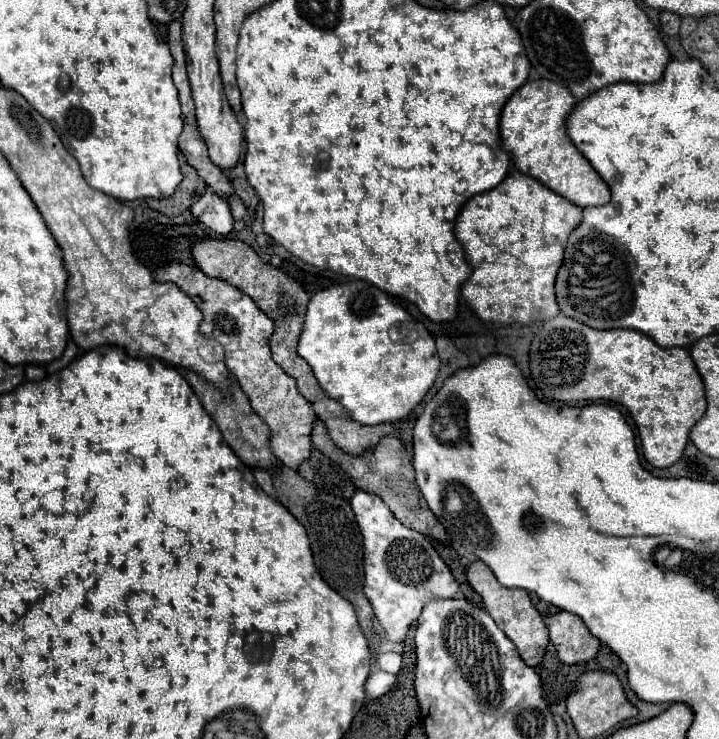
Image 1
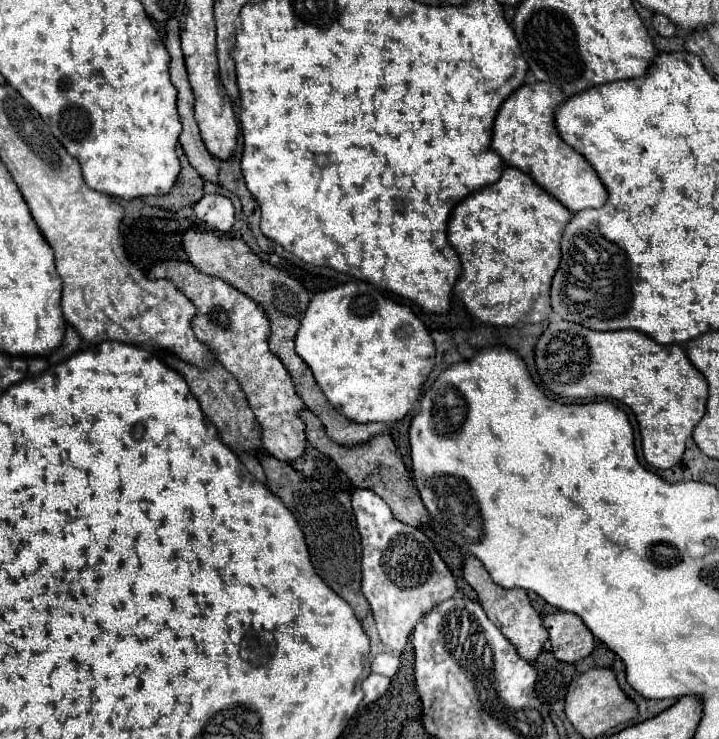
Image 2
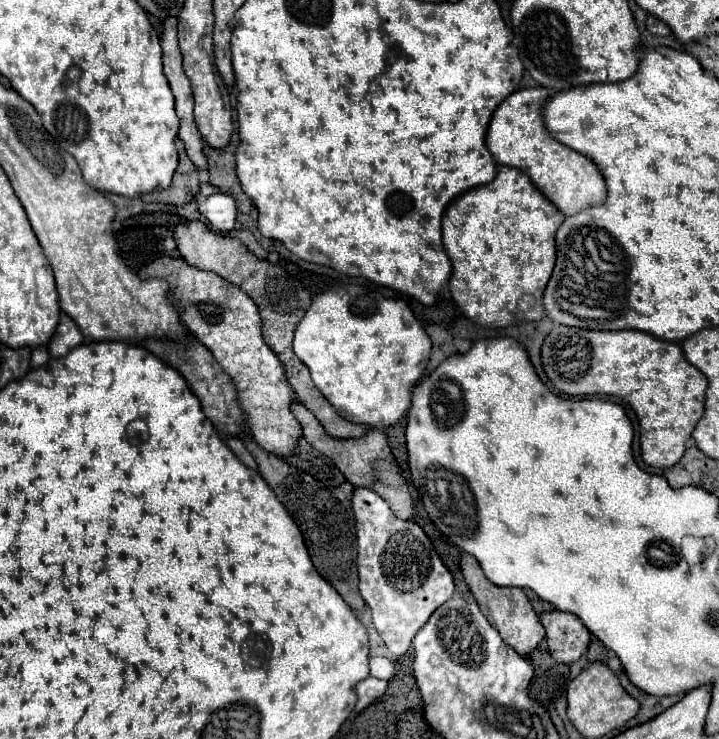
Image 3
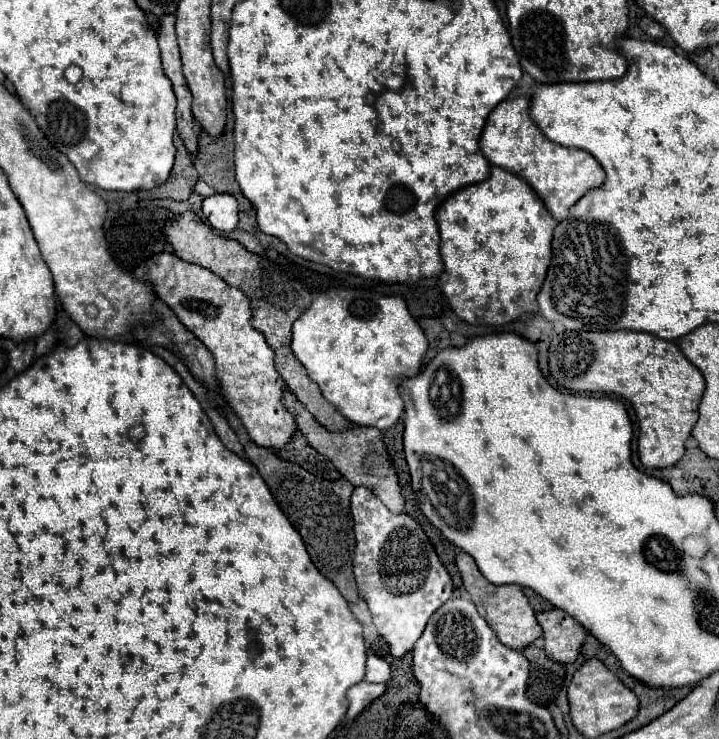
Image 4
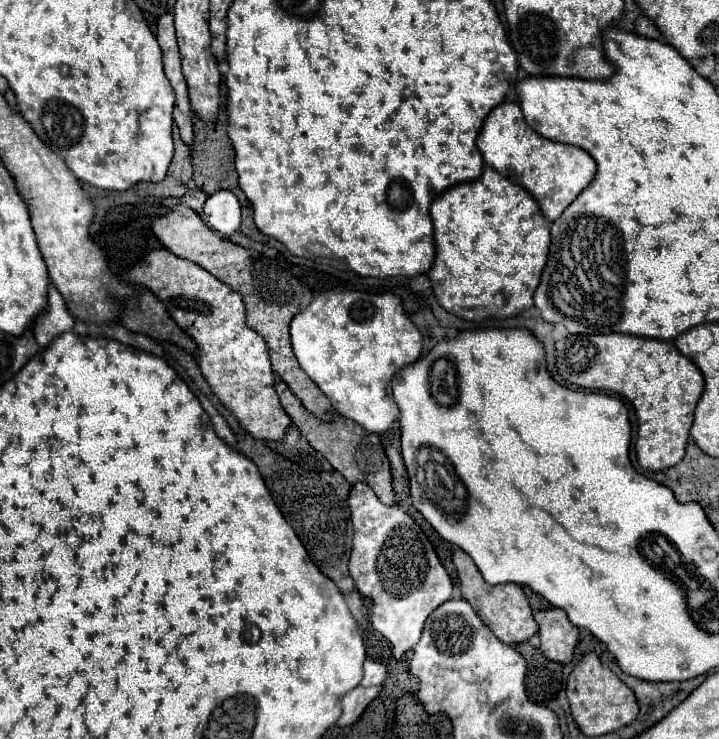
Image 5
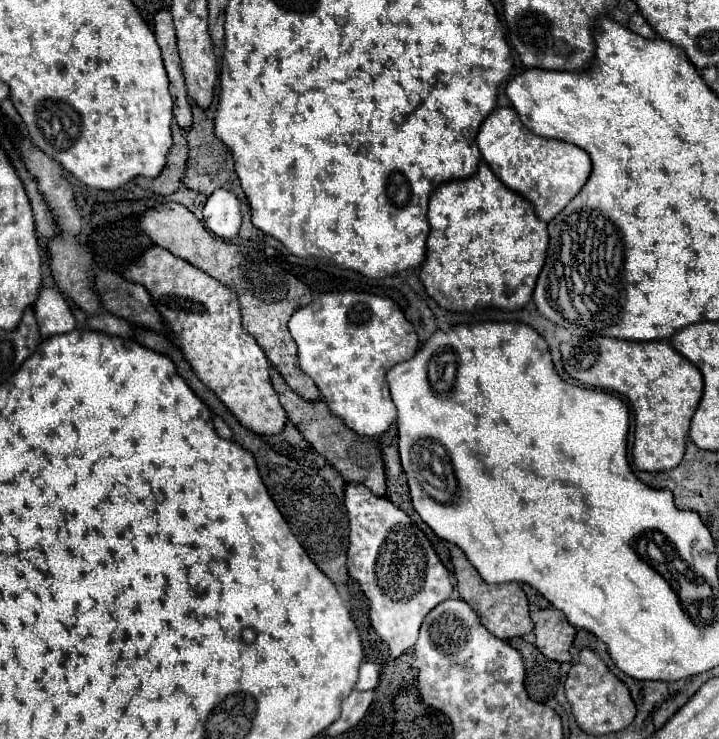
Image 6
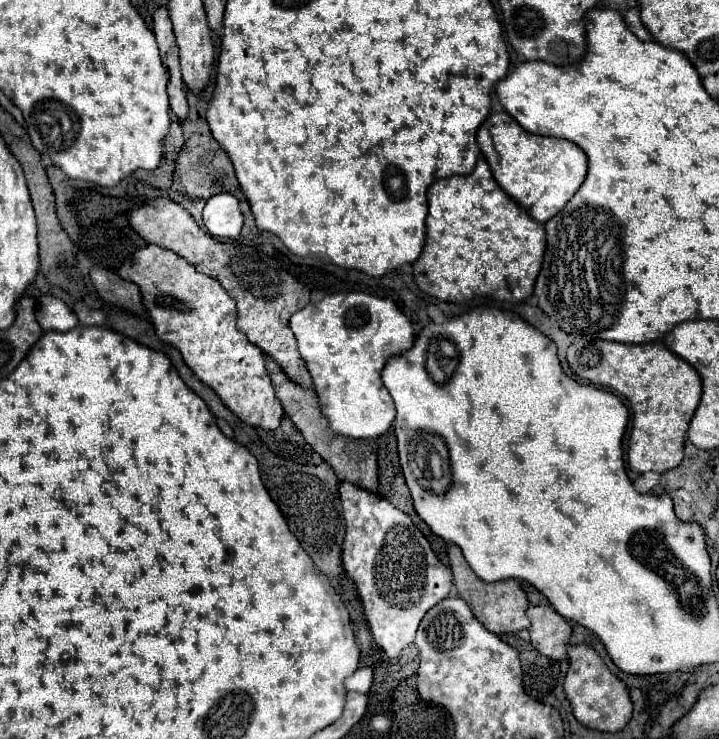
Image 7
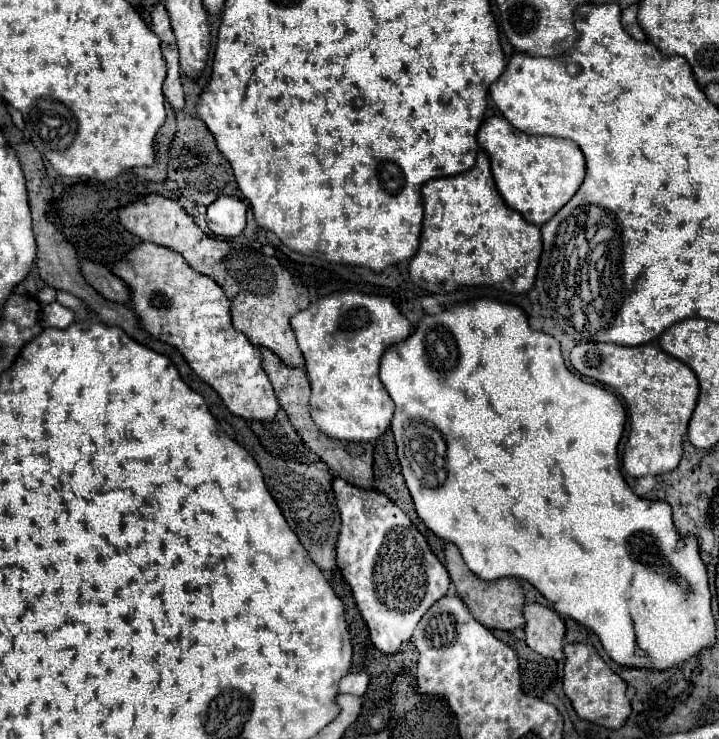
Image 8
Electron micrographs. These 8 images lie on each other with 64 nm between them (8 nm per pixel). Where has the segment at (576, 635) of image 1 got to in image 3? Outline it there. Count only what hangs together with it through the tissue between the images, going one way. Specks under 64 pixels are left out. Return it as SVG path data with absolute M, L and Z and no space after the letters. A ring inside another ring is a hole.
M554 610L542 614L540 622L546 628L548 650L554 660L572 664L588 650L590 632L576 614Z

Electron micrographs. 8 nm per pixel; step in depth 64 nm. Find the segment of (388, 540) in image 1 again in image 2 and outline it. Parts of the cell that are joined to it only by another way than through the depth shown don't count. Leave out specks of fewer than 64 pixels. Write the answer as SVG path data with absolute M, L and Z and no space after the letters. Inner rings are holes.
M356 488L352 492L352 508L354 508L360 538L362 538L362 594L366 596L366 600L372 608L372 614L374 614L374 620L378 626L378 634L380 634L382 642L386 644L386 648L392 652L402 652L408 642L408 636L414 630L420 616L424 612L428 612L434 604L448 600L456 594L456 590L458 590L456 580L454 580L452 572L448 570L448 566L444 564L444 560L434 550L428 536L420 528L408 526L408 524L396 520L392 516L388 504L378 494L374 494L372 490Z

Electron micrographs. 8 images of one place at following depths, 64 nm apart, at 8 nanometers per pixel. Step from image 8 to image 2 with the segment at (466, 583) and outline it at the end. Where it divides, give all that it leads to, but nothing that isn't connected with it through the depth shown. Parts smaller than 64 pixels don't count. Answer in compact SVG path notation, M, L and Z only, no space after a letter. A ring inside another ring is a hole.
M470 556L466 562L464 562L464 580L476 590L478 598L480 598L480 604L482 608L486 610L488 618L502 630L502 634L516 646L518 654L526 660L526 662L534 662L538 658L538 654L542 652L542 646L544 642L548 640L548 632L542 624L542 618L540 614L532 608L530 600L528 600L528 594L526 590L506 590L506 588L500 588L496 586L496 582L492 582L492 578L488 576L488 570L484 568L484 564Z

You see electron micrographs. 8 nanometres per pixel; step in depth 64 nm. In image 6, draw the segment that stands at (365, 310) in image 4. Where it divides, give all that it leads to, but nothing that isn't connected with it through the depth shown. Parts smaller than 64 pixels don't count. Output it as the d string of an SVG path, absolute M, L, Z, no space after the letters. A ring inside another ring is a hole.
M334 268L334 294L318 294L290 318L300 368L314 380L328 408L360 436L378 436L396 420L386 372L418 352L418 336L400 306L374 292L374 280Z

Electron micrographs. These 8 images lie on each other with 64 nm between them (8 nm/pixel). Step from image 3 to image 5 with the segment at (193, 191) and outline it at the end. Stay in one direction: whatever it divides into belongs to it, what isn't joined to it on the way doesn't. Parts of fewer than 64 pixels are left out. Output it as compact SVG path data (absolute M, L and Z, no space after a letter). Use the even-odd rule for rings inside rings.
M174 128L174 158L166 178L158 184L138 184L136 190L140 196L160 196L160 198L180 198L188 190L188 182L192 178L192 162L190 148L182 142L178 130Z

